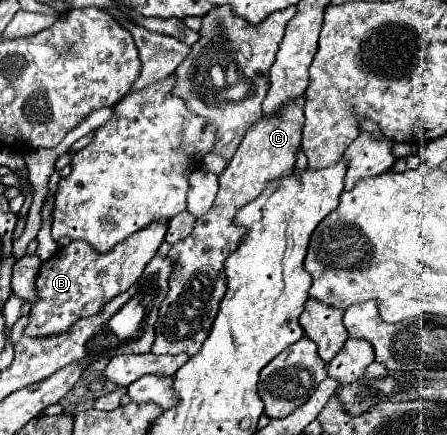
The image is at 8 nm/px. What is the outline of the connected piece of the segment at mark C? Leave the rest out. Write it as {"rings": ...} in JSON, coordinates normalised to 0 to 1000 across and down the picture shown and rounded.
{"rings":[[[673,216],[633,239],[611,267],[584,267],[553,294],[512,382],[490,400],[490,446],[481,469],[459,497],[441,501],[432,533],[414,552],[387,561],[378,575],[378,589],[391,598],[391,621],[383,630],[378,676],[360,699],[356,736],[347,745],[347,791],[338,800],[342,814],[414,809],[418,818],[432,818],[432,809],[450,805],[490,717],[490,699],[508,671],[503,598],[553,543],[553,524],[526,520],[521,501],[548,469],[570,460],[606,414],[655,400],[664,345],[673,336],[682,230],[682,216]]]}

